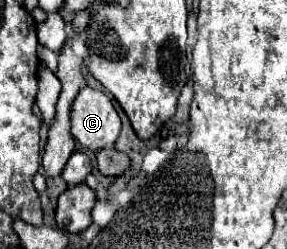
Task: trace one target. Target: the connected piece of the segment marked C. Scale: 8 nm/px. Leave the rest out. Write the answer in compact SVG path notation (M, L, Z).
M89 86L75 96L69 118L73 138L87 150L111 148L121 132L121 120L111 98Z

